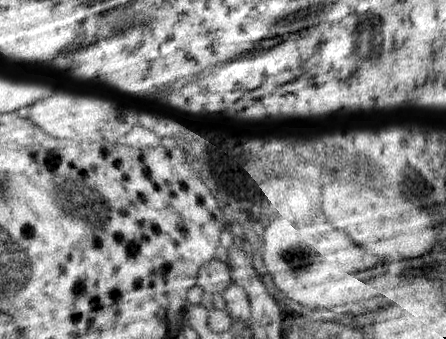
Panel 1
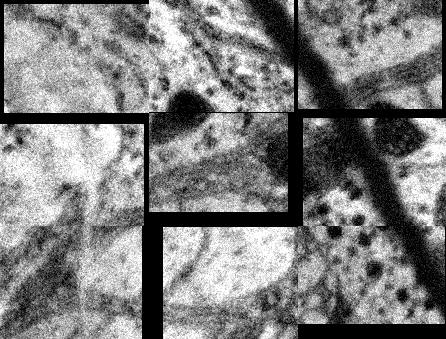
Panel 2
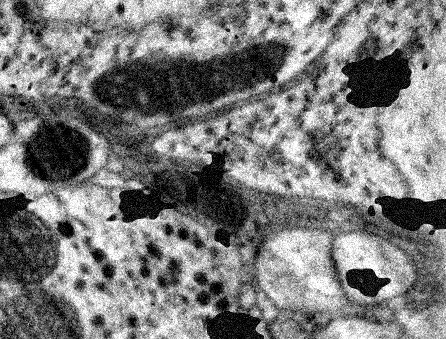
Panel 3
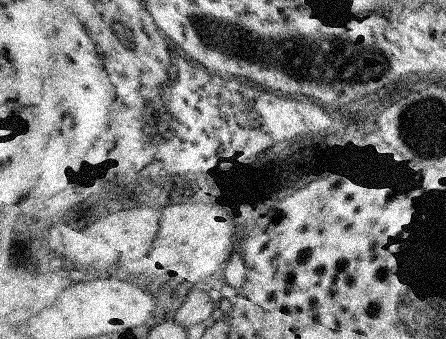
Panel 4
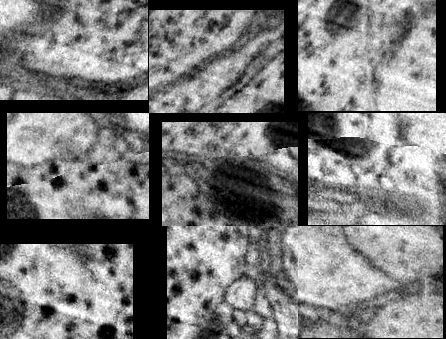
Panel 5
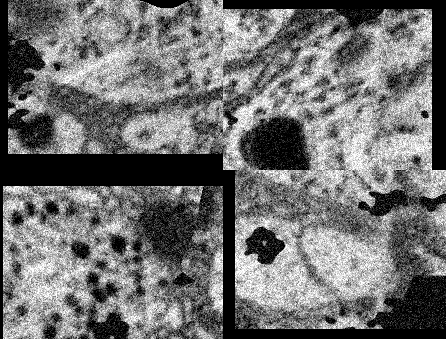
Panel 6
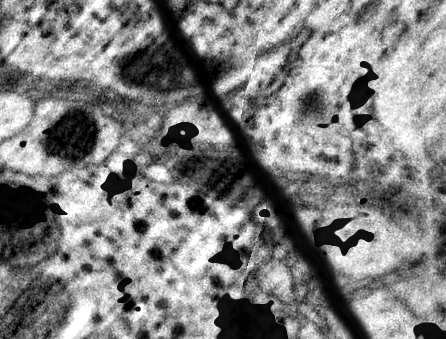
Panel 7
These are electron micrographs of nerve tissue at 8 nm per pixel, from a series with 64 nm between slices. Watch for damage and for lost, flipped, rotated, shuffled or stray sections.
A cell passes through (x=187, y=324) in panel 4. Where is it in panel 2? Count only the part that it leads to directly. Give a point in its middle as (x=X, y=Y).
(x=312, y=268)

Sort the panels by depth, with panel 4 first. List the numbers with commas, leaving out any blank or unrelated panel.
4, 3, 7, 2, 6, 5, 1

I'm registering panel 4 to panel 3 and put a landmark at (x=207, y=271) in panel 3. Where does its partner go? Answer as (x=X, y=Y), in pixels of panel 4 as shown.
(x=273, y=246)

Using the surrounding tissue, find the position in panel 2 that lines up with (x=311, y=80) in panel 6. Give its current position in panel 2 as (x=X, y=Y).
(x=156, y=50)

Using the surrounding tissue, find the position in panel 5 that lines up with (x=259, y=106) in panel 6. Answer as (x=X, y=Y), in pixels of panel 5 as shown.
(x=249, y=97)

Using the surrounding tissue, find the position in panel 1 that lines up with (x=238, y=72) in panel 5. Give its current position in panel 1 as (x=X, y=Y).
(x=262, y=82)

